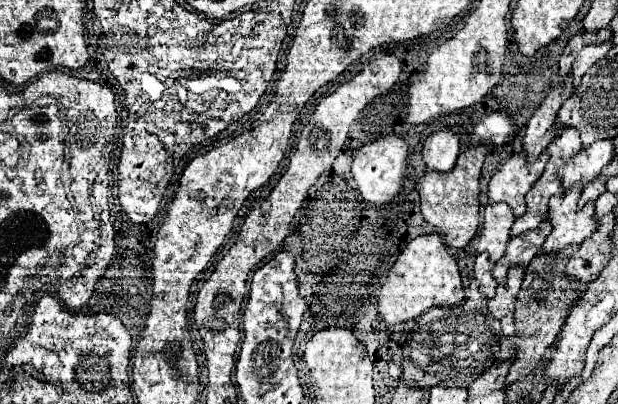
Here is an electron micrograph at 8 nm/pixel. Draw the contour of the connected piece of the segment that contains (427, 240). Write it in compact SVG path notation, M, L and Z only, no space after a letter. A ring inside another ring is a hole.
M431 233L409 241L409 245L397 257L381 289L379 313L385 319L385 323L395 325L395 323L415 319L425 311L429 311L431 307L459 305L463 299L465 299L465 293L463 293L457 261L447 253L447 247L441 235Z

